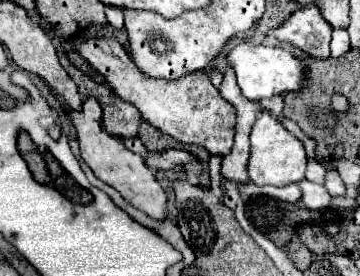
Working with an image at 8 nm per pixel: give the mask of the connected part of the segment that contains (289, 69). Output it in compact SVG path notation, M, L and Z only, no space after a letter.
M244 41L227 55L227 63L233 67L237 75L237 83L249 101L259 101L265 97L283 95L287 91L297 91L301 89L305 79L303 67L297 61L297 57L291 51L279 47L267 47L264 44L251 45Z

